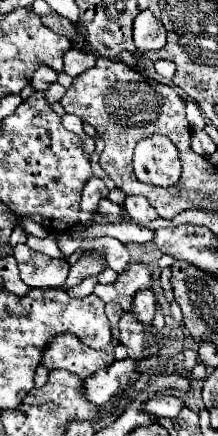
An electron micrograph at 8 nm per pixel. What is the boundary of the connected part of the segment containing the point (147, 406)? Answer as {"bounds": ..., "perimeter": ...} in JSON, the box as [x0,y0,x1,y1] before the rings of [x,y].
{"bounds":[142,395,186,419],"perimeter":[[[156,395],[156,397],[142,403],[142,411],[154,415],[156,419],[160,419],[160,417],[178,417],[184,407],[186,407],[184,399],[174,397],[174,395]]]}

